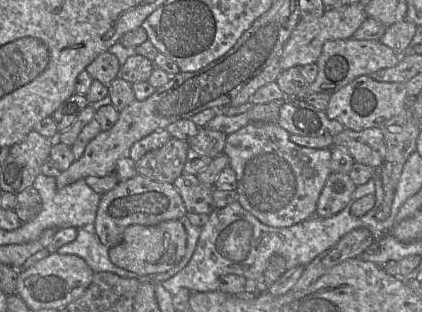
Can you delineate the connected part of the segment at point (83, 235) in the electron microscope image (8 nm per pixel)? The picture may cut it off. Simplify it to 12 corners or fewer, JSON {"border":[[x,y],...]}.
{"border":[[91,228],[56,252],[81,257],[93,272],[112,272],[141,283],[152,279],[114,265]]}

